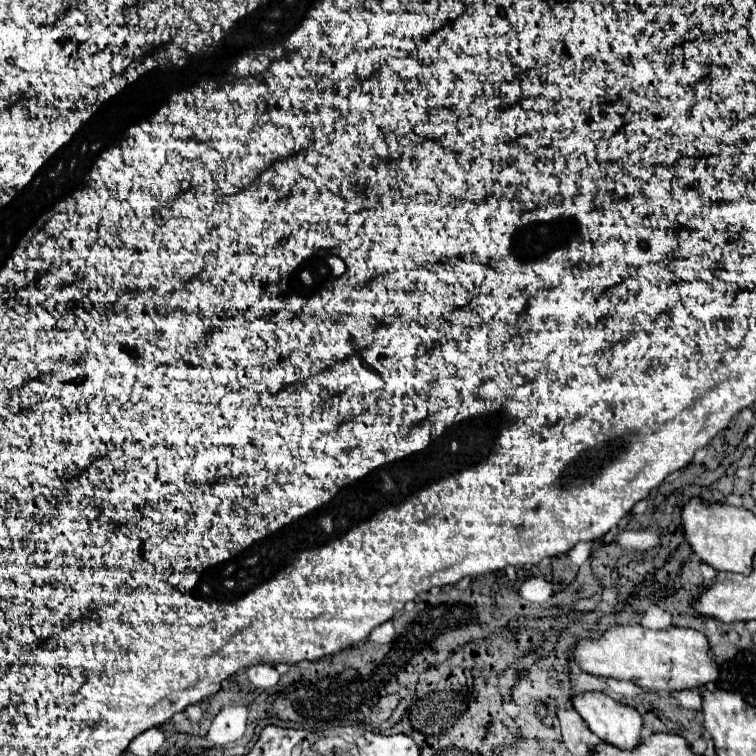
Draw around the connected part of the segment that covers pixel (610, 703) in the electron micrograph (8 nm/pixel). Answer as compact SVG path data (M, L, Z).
M604 692L578 694L574 698L574 710L602 742L622 750L634 750L642 740L642 716Z

